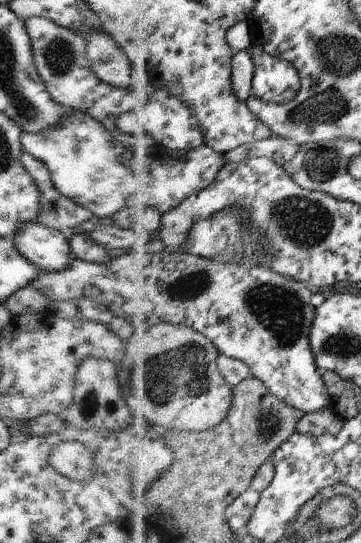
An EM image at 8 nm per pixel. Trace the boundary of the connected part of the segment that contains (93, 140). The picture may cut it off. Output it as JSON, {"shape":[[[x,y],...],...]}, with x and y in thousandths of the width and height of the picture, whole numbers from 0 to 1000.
{"shape":[[[205,203],[197,204],[197,210],[186,214],[183,221],[175,221],[175,227],[166,232],[141,234],[127,243],[116,241],[102,247],[80,247],[64,241],[58,245],[58,269],[64,271],[64,278],[86,282],[100,293],[122,298],[122,304],[127,304],[133,315],[141,319],[147,339],[172,359],[180,359],[219,379],[249,387],[266,400],[310,400],[324,389],[360,379],[416,379],[438,383],[452,394],[465,392],[465,389],[485,387],[488,381],[493,381],[515,365],[524,365],[535,355],[548,355],[551,352],[582,344],[629,300],[620,282],[607,280],[598,273],[571,267],[571,263],[540,276],[474,276],[468,271],[449,267],[391,267],[385,271],[374,267],[352,269],[321,260],[316,252],[310,252],[310,247],[271,221],[252,217],[244,210]]]}

